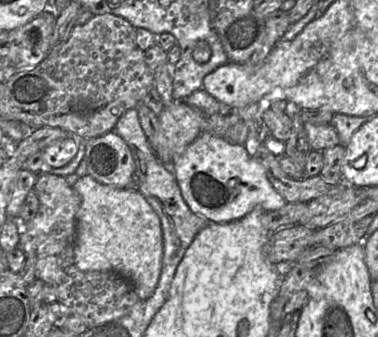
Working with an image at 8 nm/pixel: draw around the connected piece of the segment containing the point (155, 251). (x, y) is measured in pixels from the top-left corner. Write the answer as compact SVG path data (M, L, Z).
M89 174L72 188L80 197L74 243L77 268L116 273L128 280L139 300L149 298L160 277L163 255L161 222L152 206L140 191L100 183Z

